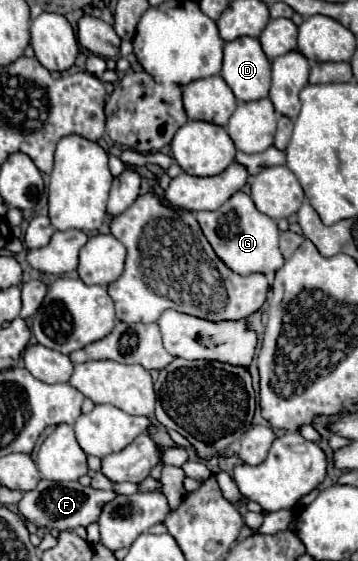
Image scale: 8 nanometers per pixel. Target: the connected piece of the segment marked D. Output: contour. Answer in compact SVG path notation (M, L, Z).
M239 37L225 43L221 77L239 101L267 97L271 85L271 61L263 53L259 39Z

